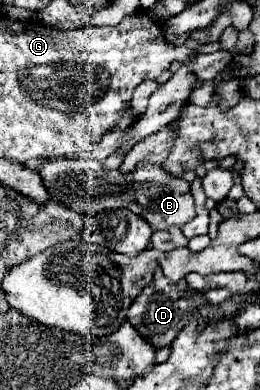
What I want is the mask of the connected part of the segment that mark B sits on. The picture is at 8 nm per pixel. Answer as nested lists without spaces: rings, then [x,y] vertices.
[[[56,158],[38,168],[38,174],[54,202],[62,202],[78,214],[94,216],[104,210],[128,208],[150,222],[152,230],[166,230],[170,226],[182,228],[194,218],[194,200],[190,184],[182,178],[172,178],[164,168],[136,166],[134,172],[122,174],[122,170],[106,170],[98,160],[84,158]]]

